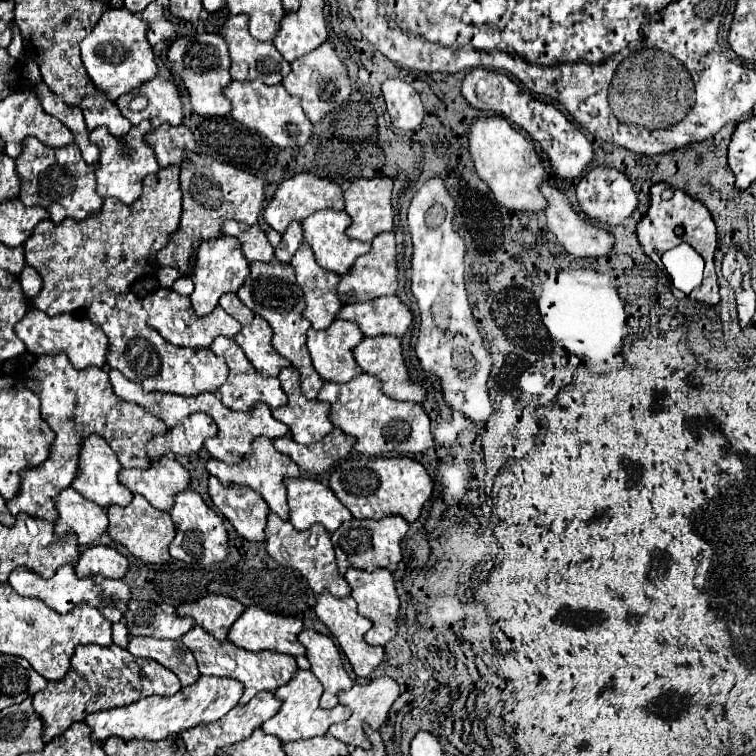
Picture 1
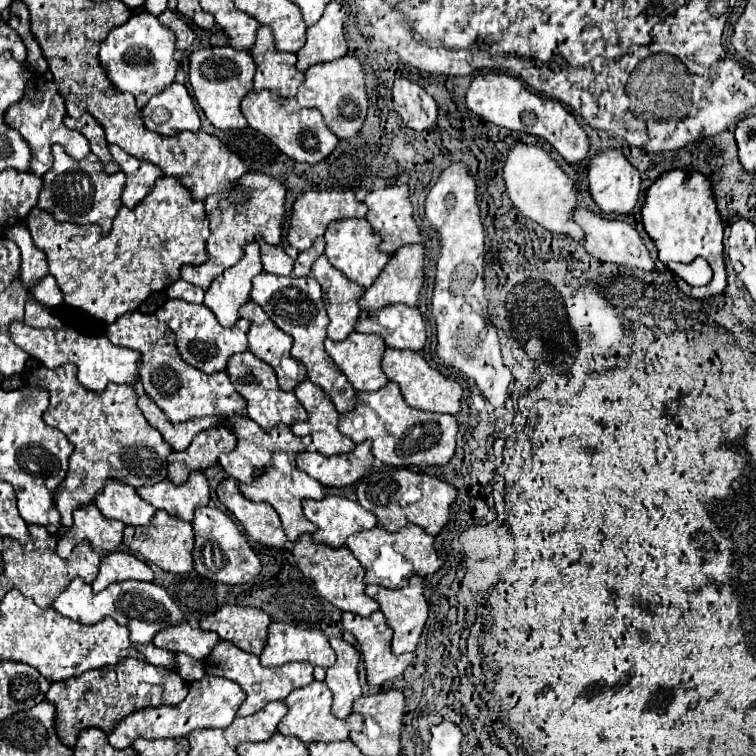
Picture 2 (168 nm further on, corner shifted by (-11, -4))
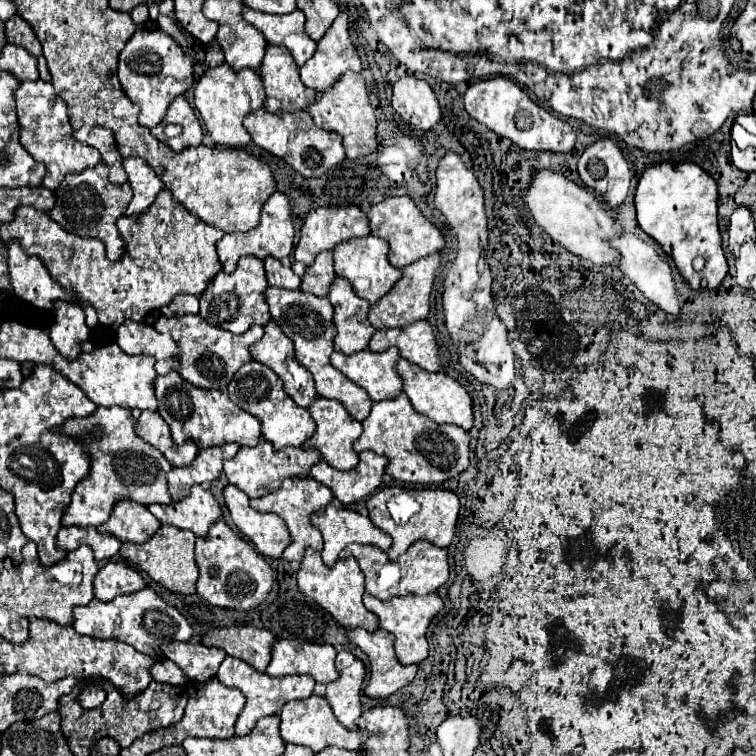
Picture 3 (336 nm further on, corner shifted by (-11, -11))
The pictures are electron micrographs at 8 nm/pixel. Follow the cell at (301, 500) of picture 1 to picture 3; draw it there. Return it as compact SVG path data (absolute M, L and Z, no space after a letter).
M334 503L316 511L316 515L312 515L312 523L322 531L324 537L322 559L328 567L332 567L338 561L340 551L348 543L372 543L384 551L388 551L392 543L390 535L380 531L370 521L370 517L364 517L352 509Z

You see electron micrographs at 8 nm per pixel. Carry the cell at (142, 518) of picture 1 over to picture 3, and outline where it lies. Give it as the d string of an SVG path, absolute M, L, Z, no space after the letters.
M162 525L156 535L146 541L144 545L138 543L124 543L120 549L122 559L134 563L142 571L146 571L156 583L164 585L166 589L174 593L196 593L196 581L198 581L198 567L194 559L194 541L196 535L192 531L184 531L178 527Z

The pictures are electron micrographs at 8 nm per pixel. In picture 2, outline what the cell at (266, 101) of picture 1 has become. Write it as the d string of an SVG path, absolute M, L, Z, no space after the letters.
M250 92L242 100L242 114L248 120L248 126L264 134L272 144L276 144L288 158L294 162L318 164L322 162L338 144L338 138L324 124L320 112L314 108L302 108L296 98L282 98L276 92Z

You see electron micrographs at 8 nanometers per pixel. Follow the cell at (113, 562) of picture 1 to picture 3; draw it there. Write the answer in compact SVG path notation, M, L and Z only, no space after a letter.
M122 561L106 563L94 577L94 597L100 601L112 601L116 595L132 593L144 587L144 577Z

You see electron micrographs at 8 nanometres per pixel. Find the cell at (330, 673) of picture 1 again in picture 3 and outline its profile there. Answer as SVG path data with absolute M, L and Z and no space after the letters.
M340 651L336 657L336 669L340 677L326 685L326 699L336 715L336 719L346 729L356 729L356 719L362 713L360 689L366 677L364 663L356 659L350 651Z

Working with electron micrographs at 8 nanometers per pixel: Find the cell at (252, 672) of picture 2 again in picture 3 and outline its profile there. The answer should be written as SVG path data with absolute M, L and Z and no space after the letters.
M226 657L216 673L216 679L226 685L240 689L246 695L246 705L236 721L236 735L248 735L256 721L264 715L276 715L280 709L292 699L306 699L314 691L314 679L310 675L288 675L288 677L270 677L266 673L258 673L254 667L236 657Z

